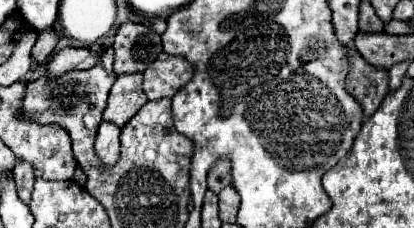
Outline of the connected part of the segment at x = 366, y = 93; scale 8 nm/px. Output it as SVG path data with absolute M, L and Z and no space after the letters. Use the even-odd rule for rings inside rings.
M354 48L346 50L346 60L346 90L358 100L364 110L364 116L370 118L370 114L374 114L374 110L380 106L382 98L388 92L388 72L368 64Z

